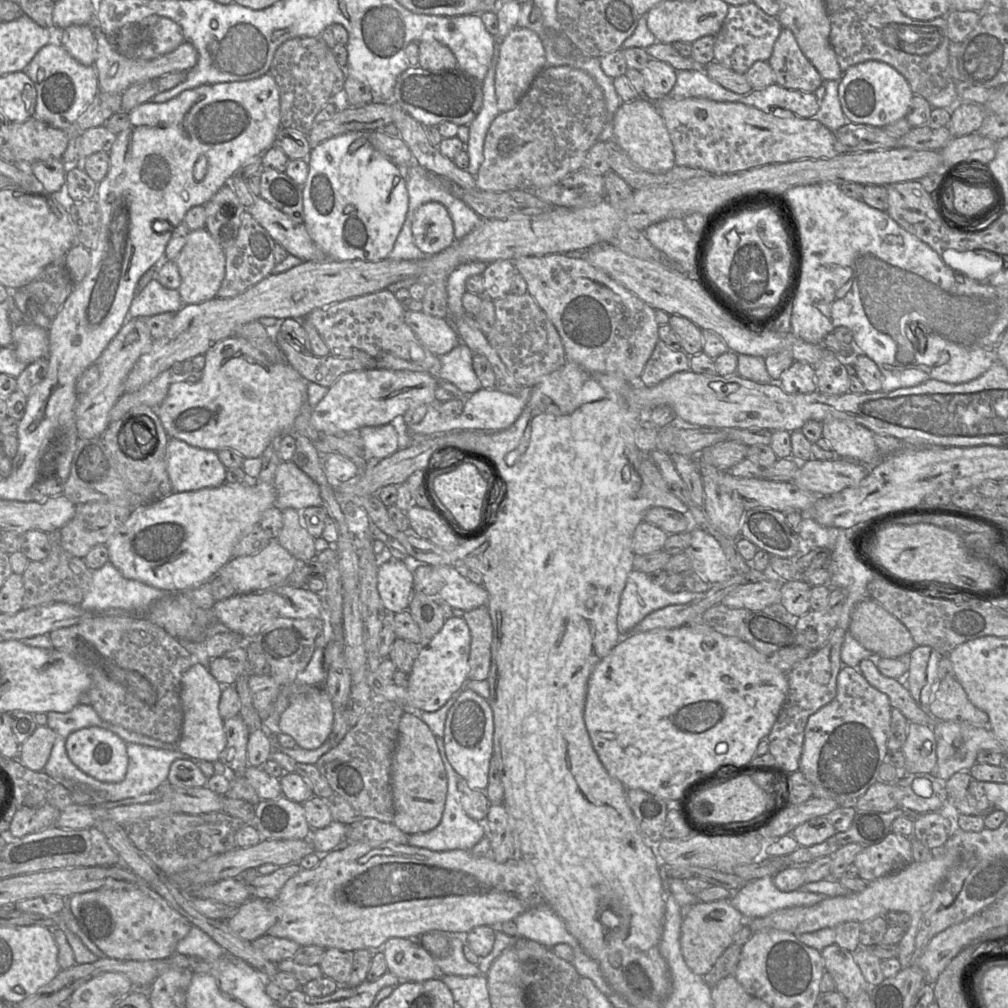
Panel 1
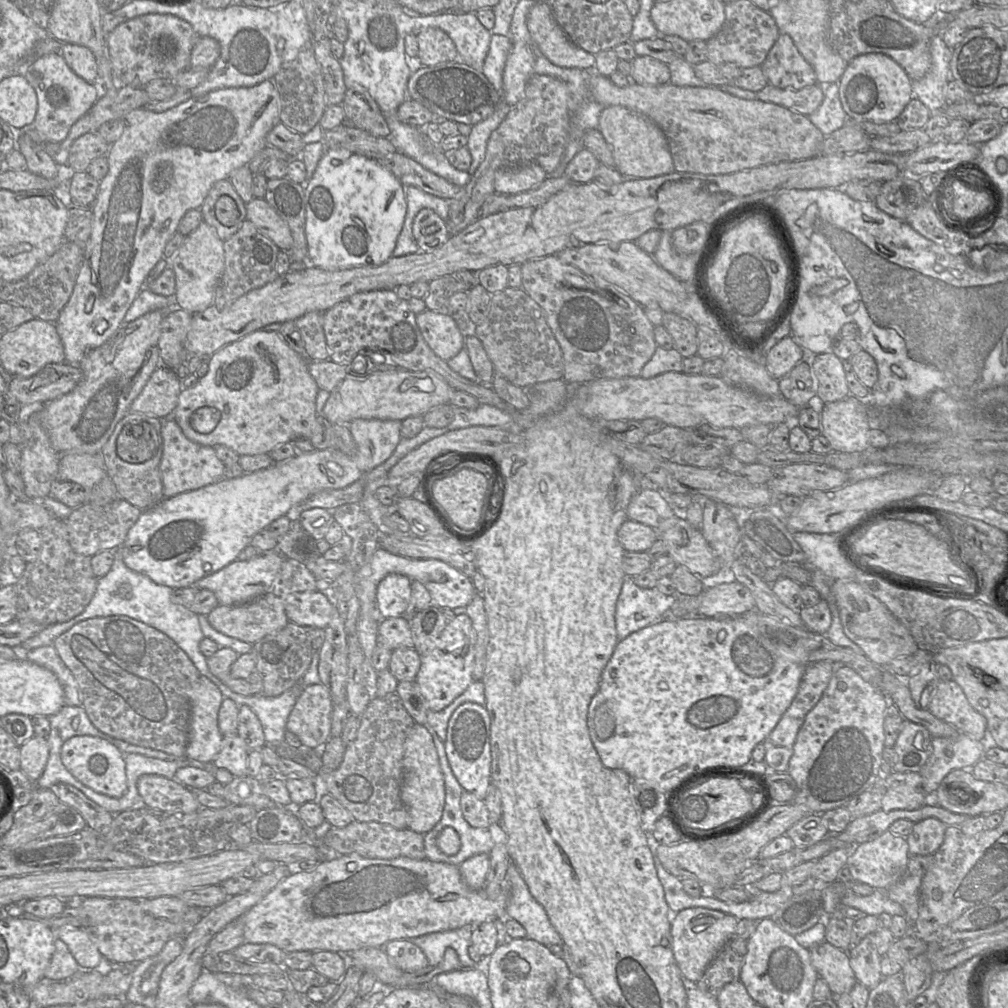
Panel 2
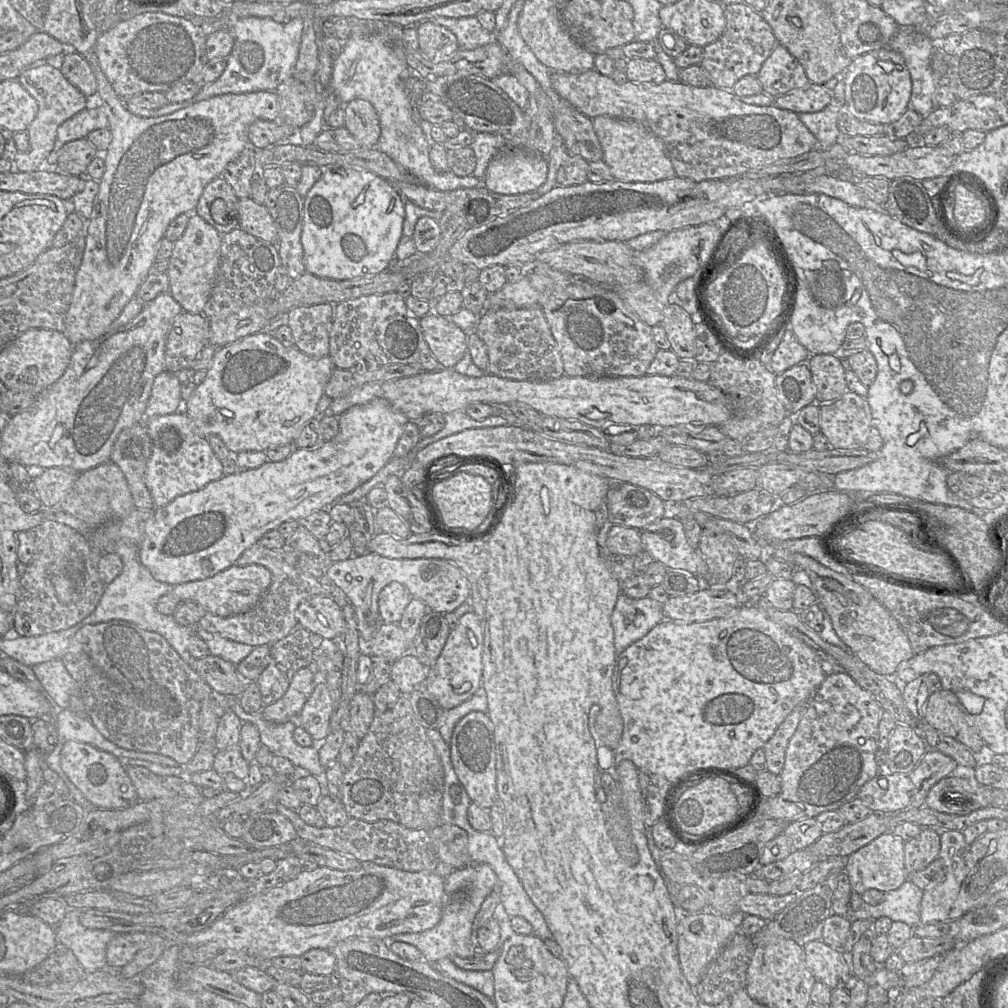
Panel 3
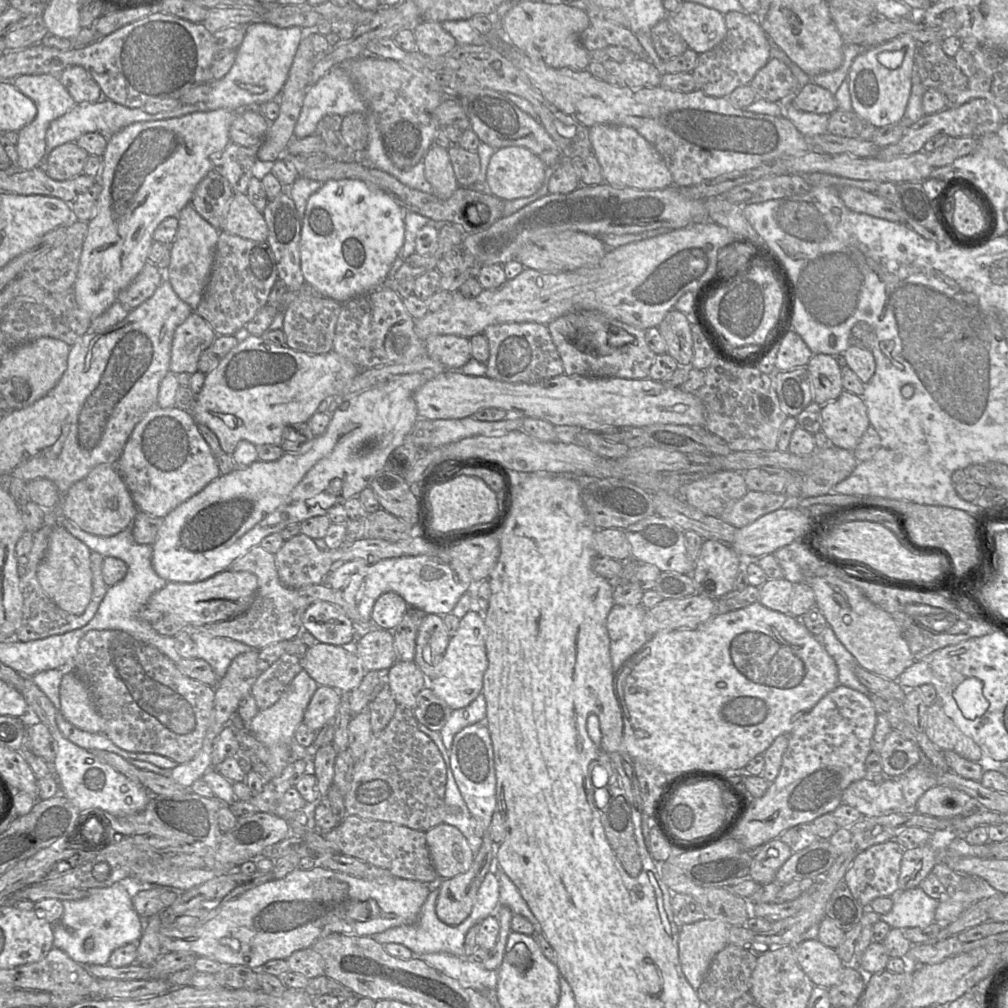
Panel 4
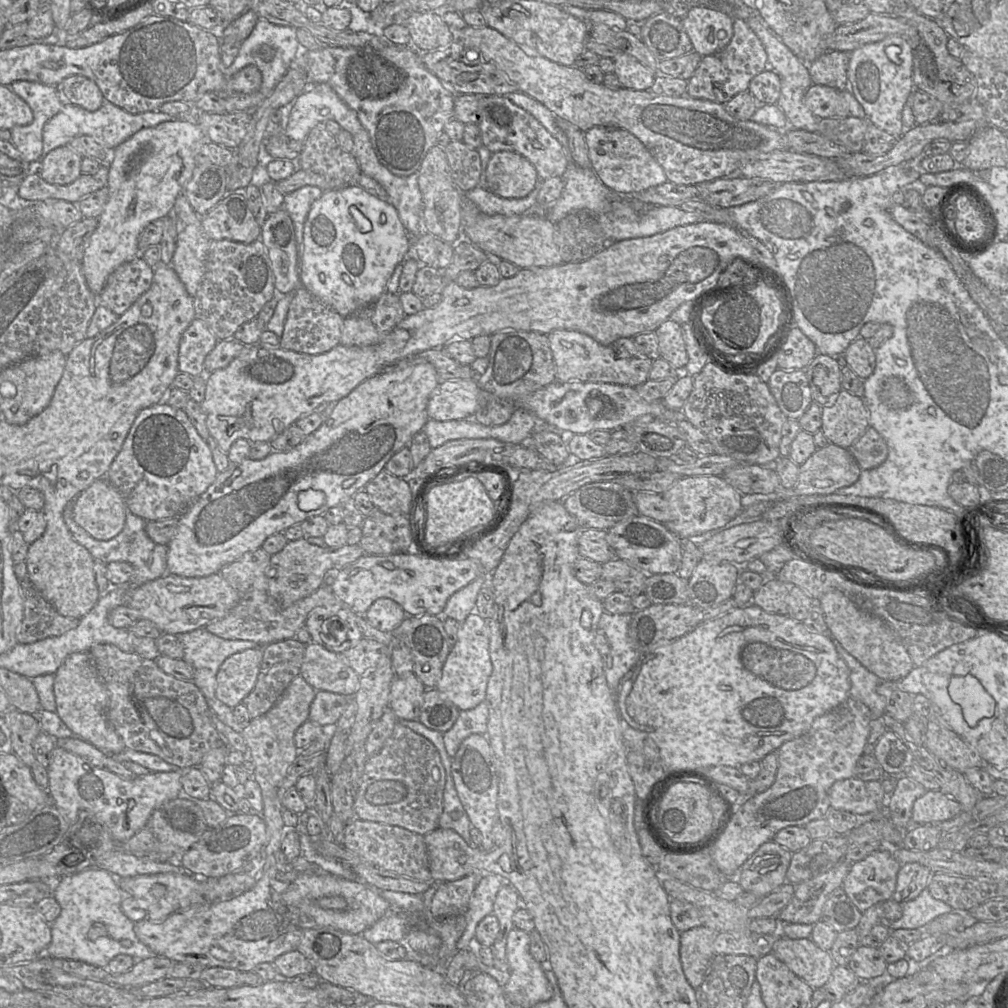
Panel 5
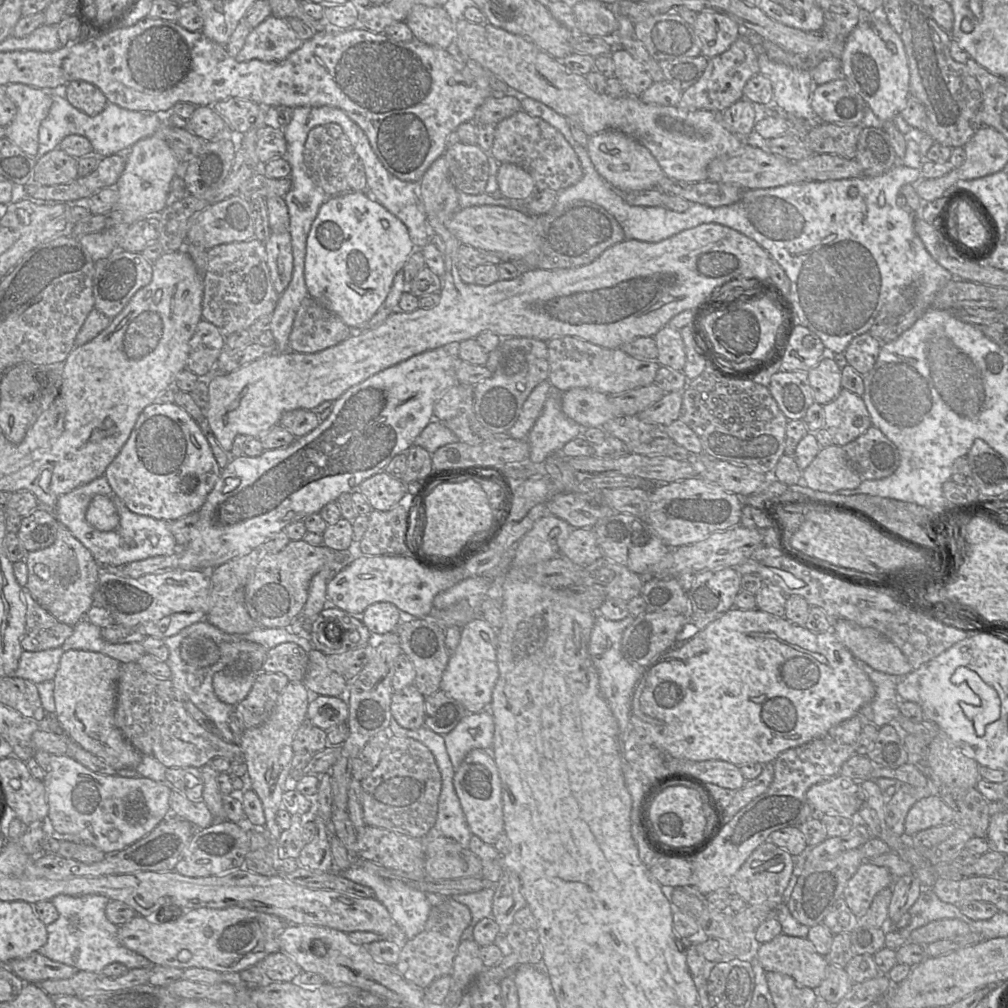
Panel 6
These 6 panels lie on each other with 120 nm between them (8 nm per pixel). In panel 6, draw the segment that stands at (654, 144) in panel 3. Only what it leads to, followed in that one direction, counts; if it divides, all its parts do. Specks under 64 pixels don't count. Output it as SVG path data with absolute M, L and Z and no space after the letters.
M606 130L590 136L586 149L596 171L618 192L628 193L655 188L666 176L645 146L619 130Z

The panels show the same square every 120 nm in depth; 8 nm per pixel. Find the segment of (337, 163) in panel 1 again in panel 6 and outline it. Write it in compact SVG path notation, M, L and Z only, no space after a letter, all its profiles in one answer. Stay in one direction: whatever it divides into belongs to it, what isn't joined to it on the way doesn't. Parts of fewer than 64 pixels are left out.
M369 191L347 193L339 196L328 197L320 206L316 218L314 219L306 241L306 253L304 260L304 280L310 297L324 305L328 310L338 315L353 331L361 329L384 305L386 297L391 289L393 280L398 271L403 267L413 250L413 243L410 239L408 229L405 224L394 214L388 211L376 199L374 199Z

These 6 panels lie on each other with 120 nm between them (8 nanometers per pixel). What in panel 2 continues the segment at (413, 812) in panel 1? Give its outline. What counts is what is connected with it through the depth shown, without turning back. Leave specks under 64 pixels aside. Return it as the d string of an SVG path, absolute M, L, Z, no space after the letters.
M415 723L405 741L400 795L409 814L409 829L425 834L441 819L445 805L444 775L432 735L422 724Z

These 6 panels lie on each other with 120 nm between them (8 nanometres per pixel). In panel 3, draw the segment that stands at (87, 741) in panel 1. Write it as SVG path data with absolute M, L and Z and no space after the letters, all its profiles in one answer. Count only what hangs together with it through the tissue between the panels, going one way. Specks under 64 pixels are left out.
M67 741L60 753L61 768L94 808L127 808L140 801L126 773L125 765L116 756L90 744Z

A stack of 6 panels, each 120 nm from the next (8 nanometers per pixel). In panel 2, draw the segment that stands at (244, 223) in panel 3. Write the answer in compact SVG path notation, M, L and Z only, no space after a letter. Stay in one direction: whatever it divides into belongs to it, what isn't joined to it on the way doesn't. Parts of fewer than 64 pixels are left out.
M254 197L246 204L246 219L270 238L280 250L288 251L293 246L294 240L288 224L264 198Z

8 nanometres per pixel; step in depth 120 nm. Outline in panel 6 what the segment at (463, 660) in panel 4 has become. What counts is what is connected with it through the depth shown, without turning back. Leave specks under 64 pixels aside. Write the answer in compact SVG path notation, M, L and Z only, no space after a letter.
M477 617L462 627L458 647L450 655L443 672L440 690L458 701L469 713L488 709L492 692L499 677L497 665L497 630L482 617Z

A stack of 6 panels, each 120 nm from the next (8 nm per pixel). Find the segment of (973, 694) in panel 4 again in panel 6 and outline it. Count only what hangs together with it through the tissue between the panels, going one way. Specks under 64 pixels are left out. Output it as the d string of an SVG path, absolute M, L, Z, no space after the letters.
M958 667L951 676L953 685L967 683L981 699L980 706L959 702L965 716L973 722L975 733L978 736L985 734L986 726L997 721L1001 714L1001 701L997 691L986 684L980 676L966 668Z

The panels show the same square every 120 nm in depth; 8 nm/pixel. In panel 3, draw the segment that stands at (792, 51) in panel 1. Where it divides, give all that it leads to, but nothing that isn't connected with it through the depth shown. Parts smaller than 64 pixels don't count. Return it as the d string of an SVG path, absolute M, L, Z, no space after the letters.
M779 43L764 61L757 77L763 92L772 97L804 88L810 83L801 63Z

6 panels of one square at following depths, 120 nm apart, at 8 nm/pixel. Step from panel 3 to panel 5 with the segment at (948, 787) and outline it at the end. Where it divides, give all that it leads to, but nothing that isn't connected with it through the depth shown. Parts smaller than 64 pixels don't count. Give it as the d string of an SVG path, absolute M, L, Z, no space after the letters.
M930 790L918 798L912 808L914 825L937 824L962 812L960 804L941 791Z

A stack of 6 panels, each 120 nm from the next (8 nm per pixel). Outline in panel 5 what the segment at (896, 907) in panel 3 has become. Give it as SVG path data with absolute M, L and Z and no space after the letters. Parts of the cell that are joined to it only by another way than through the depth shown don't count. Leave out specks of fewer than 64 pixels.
M925 888L918 897L902 905L902 916L899 920L891 922L882 917L879 924L891 931L899 929L924 929L936 918L953 912L946 903L935 899Z

